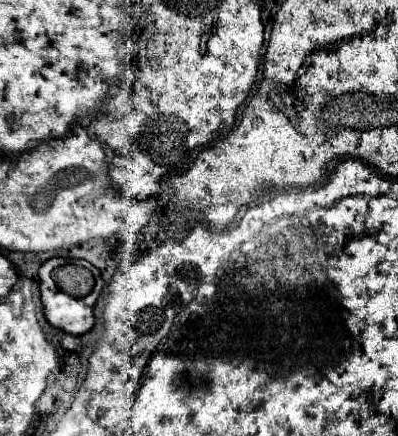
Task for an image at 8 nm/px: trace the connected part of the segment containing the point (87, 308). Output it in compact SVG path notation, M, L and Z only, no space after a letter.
M59 257L49 259L41 267L41 301L45 317L53 327L69 335L83 335L93 327L93 309L85 299L75 299L55 287L55 281L51 279L55 265L61 265Z

